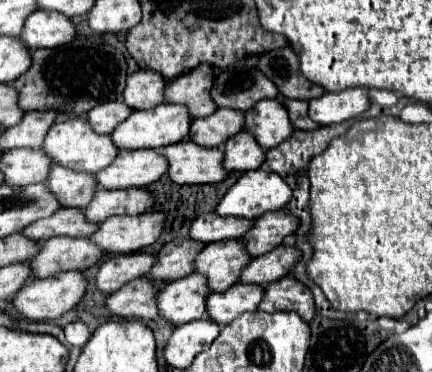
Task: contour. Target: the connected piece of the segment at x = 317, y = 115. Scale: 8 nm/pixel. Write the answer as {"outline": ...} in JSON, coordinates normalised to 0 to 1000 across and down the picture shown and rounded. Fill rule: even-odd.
{"outline":[[[850,234],[799,239],[785,250],[748,250],[738,266],[715,272],[715,315],[738,336],[822,320],[840,309],[859,282],[850,250],[854,250]]]}

